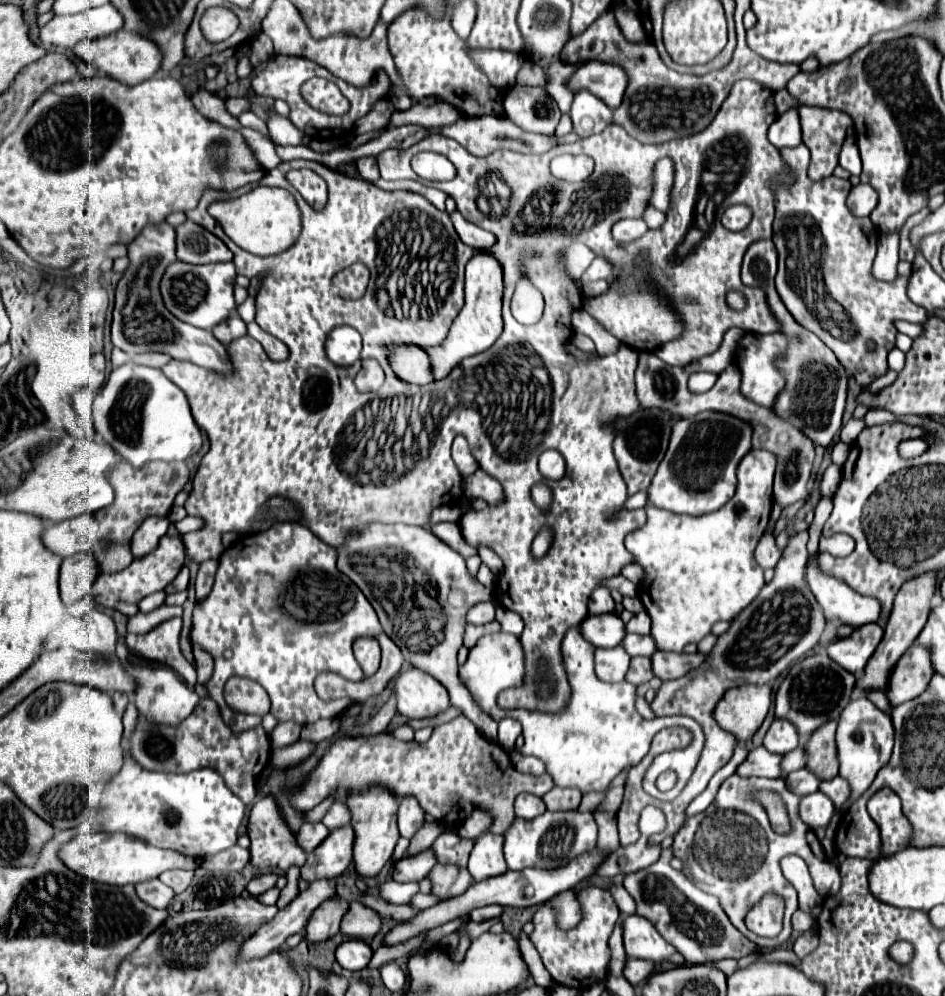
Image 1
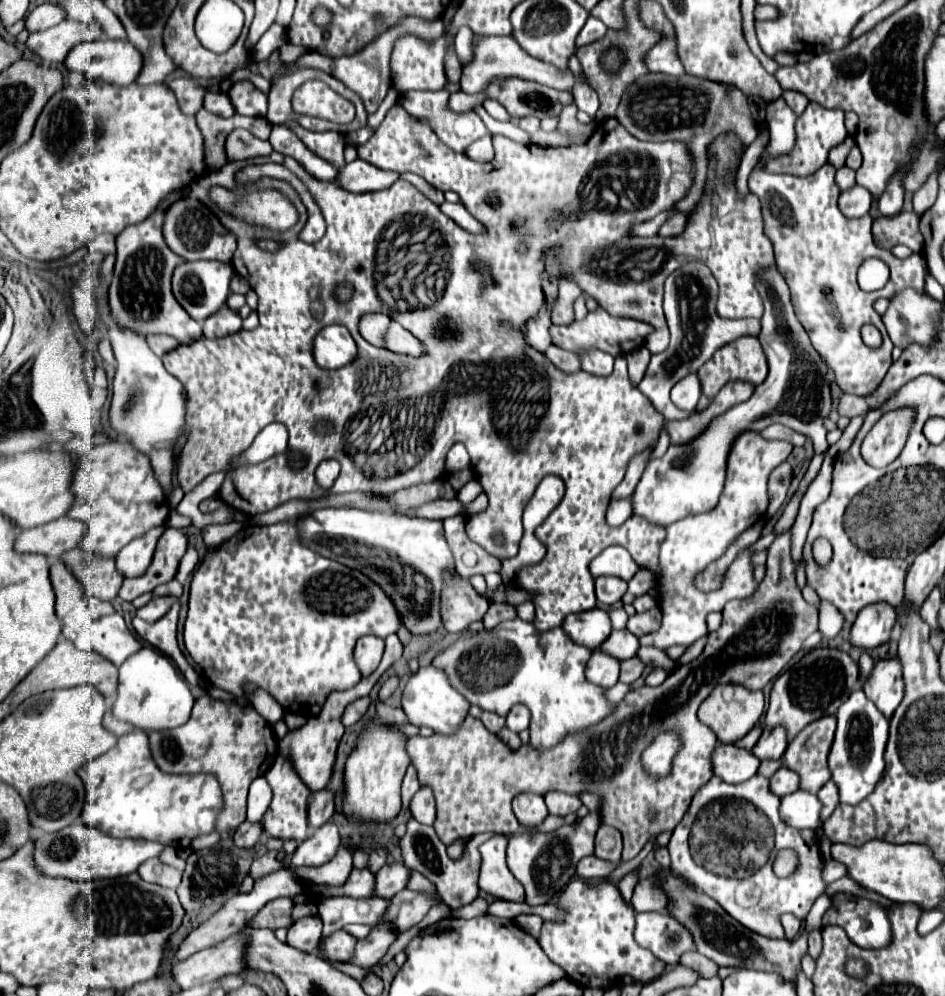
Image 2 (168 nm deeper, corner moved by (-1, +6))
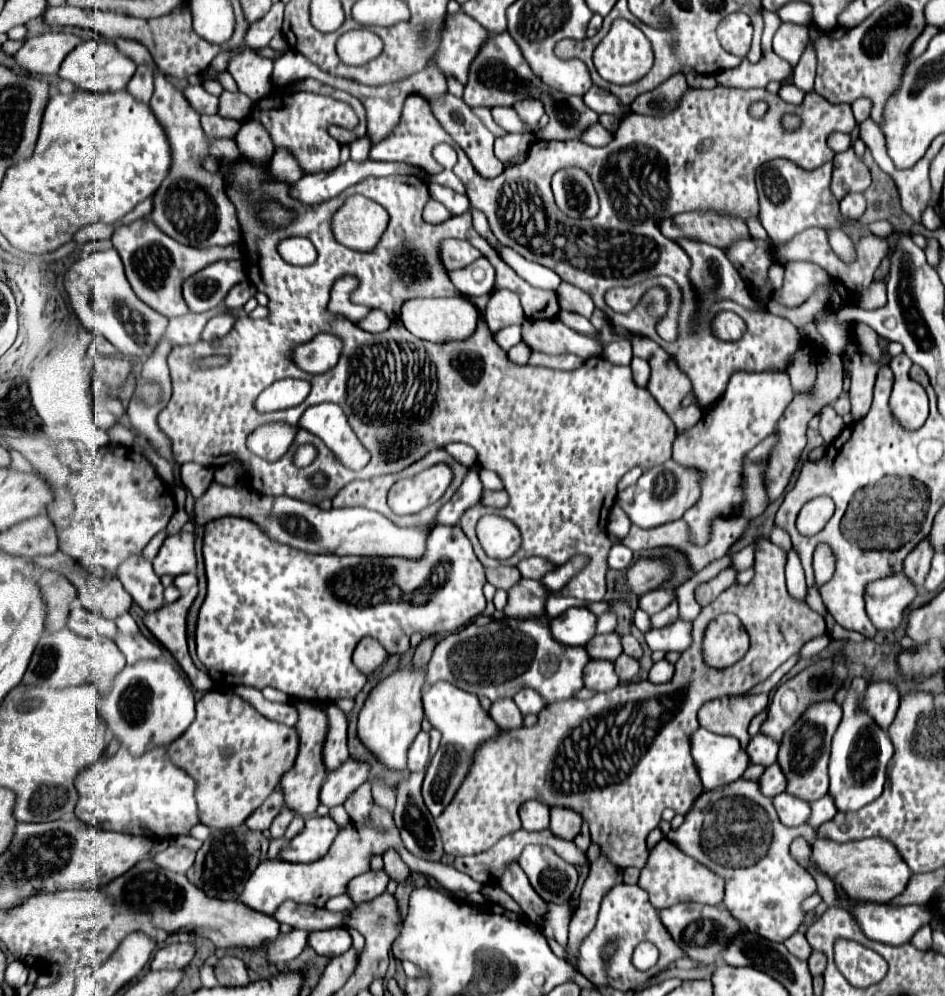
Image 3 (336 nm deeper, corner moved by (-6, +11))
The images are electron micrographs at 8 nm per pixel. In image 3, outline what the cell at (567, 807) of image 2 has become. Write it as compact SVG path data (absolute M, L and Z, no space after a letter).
M550 808L550 830L556 836L572 840L582 824L582 816L572 812L572 808Z

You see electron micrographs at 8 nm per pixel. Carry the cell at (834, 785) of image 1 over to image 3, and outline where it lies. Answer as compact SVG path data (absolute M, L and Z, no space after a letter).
M826 794L826 796L822 796L820 800L812 802L812 816L810 816L808 824L810 824L812 828L820 828L824 822L832 820L836 812L838 812L838 810L836 810L836 804L832 804L832 796Z

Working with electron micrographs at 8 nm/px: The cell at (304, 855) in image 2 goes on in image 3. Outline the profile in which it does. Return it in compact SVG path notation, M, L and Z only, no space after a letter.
M314 816L310 820L306 820L304 830L290 840L288 848L284 848L280 852L280 858L286 862L314 862L320 860L322 856L326 856L328 848L332 846L332 842L336 840L338 834L338 824L326 816Z

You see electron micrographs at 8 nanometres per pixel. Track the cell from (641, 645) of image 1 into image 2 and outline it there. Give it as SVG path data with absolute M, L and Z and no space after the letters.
M627 629L623 631L611 631L611 635L607 637L607 641L601 643L599 651L603 649L603 653L609 653L611 657L623 661L623 659L631 659L635 657L637 649L639 649L639 639L629 633Z

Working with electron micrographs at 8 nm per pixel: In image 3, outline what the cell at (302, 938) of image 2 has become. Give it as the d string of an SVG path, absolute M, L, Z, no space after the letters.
M294 928L294 930L288 932L288 934L280 934L280 936L268 946L268 960L270 960L272 964L294 960L294 958L300 956L302 950L308 946L308 936L310 936L310 932L308 932L308 930L300 930L300 928Z

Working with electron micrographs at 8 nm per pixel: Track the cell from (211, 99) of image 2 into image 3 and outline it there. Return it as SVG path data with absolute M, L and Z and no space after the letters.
M200 84L188 86L184 90L184 96L192 104L192 108L196 108L196 112L200 112L200 114L218 114L218 102L220 100L218 100L218 96L206 92L204 86L200 86Z

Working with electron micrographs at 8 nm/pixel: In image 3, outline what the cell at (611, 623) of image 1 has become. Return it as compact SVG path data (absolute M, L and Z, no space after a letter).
M568 608L550 622L554 622L550 624L550 630L554 632L554 638L558 642L570 646L584 646L596 636L598 616L588 608Z

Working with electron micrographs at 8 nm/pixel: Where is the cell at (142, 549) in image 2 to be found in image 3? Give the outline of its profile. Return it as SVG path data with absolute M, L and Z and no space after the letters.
M142 554L128 556L128 560L124 560L120 568L116 568L116 576L142 610L150 612L164 604L164 588L160 584L160 578L154 574L152 562Z

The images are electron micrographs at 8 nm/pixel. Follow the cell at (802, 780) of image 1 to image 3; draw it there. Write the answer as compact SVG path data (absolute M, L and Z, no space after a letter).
M778 764L768 766L766 772L762 774L762 778L758 782L760 782L760 792L764 792L764 796L770 796L770 798L774 798L776 794L784 792L786 784L788 784L784 780L784 772L780 772Z

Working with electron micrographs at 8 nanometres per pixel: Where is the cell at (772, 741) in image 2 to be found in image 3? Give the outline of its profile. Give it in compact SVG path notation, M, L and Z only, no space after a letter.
M756 734L746 748L752 764L762 764L762 766L774 764L776 756L778 756L778 750L780 750L778 742L772 740L770 736L762 736L762 734Z

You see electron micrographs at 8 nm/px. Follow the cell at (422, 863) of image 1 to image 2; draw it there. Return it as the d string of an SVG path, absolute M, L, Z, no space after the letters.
M391 863L391 865L381 867L375 873L373 897L379 897L379 899L393 897L393 893L405 889L407 879L409 879L409 869L403 863Z

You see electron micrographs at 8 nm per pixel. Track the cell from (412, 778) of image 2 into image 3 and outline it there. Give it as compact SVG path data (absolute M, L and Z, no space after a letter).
M420 732L408 750L408 770L410 772L424 772L428 766L428 732Z

